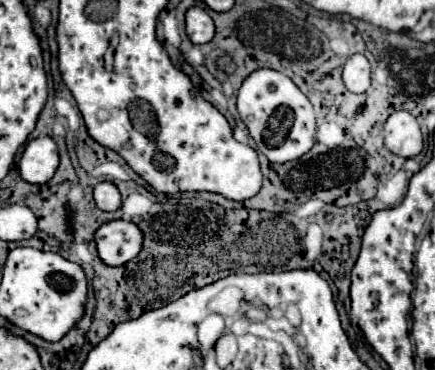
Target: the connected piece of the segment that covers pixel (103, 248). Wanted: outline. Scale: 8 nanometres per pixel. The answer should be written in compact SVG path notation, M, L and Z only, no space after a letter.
M117 219L103 223L95 233L99 257L107 265L123 265L131 261L143 243L143 233L133 221Z

